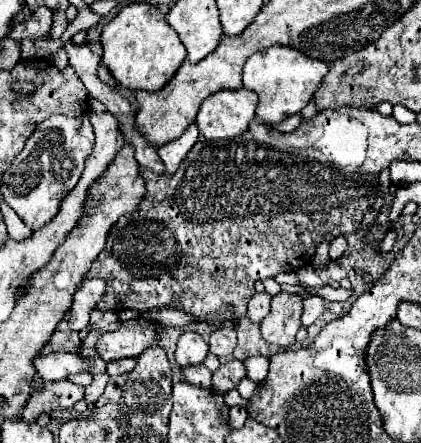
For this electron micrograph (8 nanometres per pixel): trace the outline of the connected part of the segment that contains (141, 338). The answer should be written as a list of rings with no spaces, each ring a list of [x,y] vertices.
[[[124,325],[118,331],[100,335],[100,339],[96,341],[96,355],[110,363],[124,357],[138,357],[144,349],[156,343],[158,343],[156,327]]]

